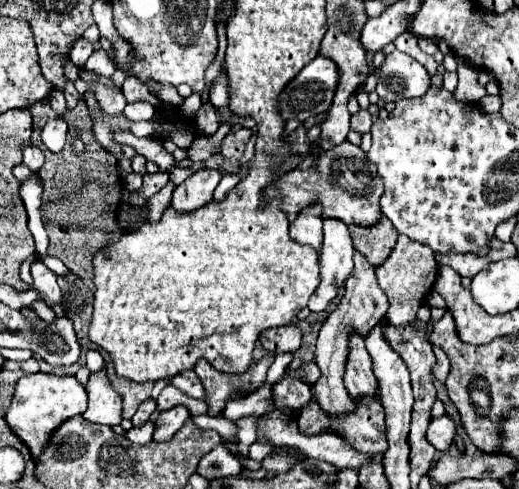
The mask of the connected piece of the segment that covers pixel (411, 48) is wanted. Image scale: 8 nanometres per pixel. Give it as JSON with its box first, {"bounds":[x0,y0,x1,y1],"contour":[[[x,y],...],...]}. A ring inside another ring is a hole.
{"bounds":[393,31,437,75],"contour":[[[405,31],[405,33],[401,33],[399,39],[395,39],[393,43],[395,43],[395,47],[397,47],[399,51],[403,51],[403,53],[411,55],[413,59],[417,59],[419,63],[423,63],[423,67],[427,67],[427,71],[431,71],[431,75],[435,75],[437,63],[435,63],[435,59],[433,59],[431,55],[427,55],[427,53],[423,53],[423,51],[419,49],[415,35],[411,35],[409,31]]]}

